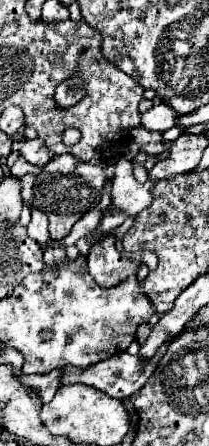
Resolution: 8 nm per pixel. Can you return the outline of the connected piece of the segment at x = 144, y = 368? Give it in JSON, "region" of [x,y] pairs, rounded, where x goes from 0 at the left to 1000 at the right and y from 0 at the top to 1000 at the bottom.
{"region":[[[842,756],[804,760],[794,769],[775,769],[766,783],[746,787],[746,796],[737,796],[708,814],[689,814],[670,796],[622,796],[622,791],[584,787],[584,791],[555,791],[555,796],[536,796],[536,800],[517,800],[517,805],[459,814],[459,818],[431,818],[431,823],[411,823],[411,827],[383,827],[383,823],[354,823],[354,818],[316,818],[316,823],[297,823],[287,859],[297,859],[297,863],[411,859],[411,863],[431,863],[431,868],[450,868],[450,872],[478,872],[488,881],[507,881],[507,886],[526,886],[526,890],[555,890],[555,895],[622,890],[622,886],[651,881],[679,863],[699,863],[699,854],[727,845],[727,836],[737,836],[737,827],[746,827],[746,818],[756,818],[766,800],[794,791],[804,774],[813,774],[833,760],[842,760]]]}

